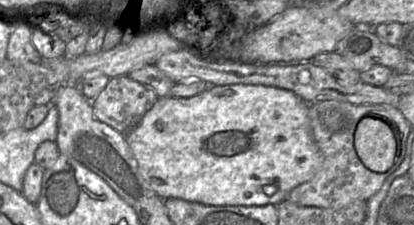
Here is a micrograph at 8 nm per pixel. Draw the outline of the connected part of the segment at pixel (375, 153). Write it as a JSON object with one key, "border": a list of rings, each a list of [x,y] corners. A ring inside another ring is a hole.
{"border":[[[371,116],[363,117],[354,133],[354,148],[369,170],[383,173],[396,161],[397,141],[392,126]]]}

